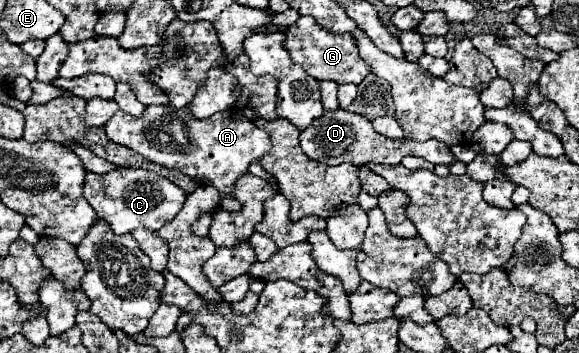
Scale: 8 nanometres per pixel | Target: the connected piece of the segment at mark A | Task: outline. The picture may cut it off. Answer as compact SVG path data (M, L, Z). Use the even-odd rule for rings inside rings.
M148 105L140 117L118 111L106 123L106 135L108 139L144 155L152 163L180 169L198 185L212 185L220 193L230 195L234 191L234 183L244 173L248 173L248 165L268 153L270 135L264 129L256 127L250 119L244 119L244 115L236 115L234 109L216 113L210 119L196 119L188 107L190 105L184 105L180 109L168 105ZM178 121L184 125L186 135L176 137L172 133L172 125Z

